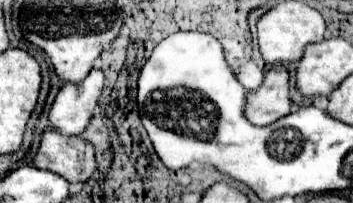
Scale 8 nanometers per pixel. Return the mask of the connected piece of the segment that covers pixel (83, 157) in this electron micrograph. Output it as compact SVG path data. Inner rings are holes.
M54 128L42 134L40 150L34 158L36 168L50 170L72 184L88 182L98 170L94 146L84 138L64 138Z

